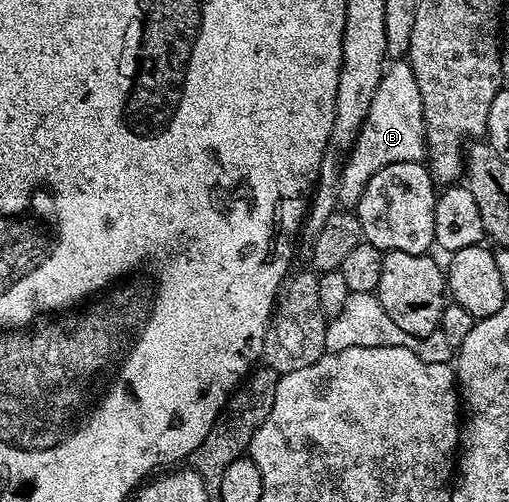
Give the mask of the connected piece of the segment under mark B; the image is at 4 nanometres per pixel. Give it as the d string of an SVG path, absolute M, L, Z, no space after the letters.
M395 60L384 69L383 79L373 96L373 104L369 104L369 112L365 116L365 122L361 124L361 132L347 152L343 163L343 169L339 172L338 201L344 207L358 207L361 196L365 192L365 184L381 172L389 164L401 164L402 162L423 162L427 156L427 126L423 122L423 101L421 100L421 88L417 88L417 76L413 72L411 63L406 60Z

